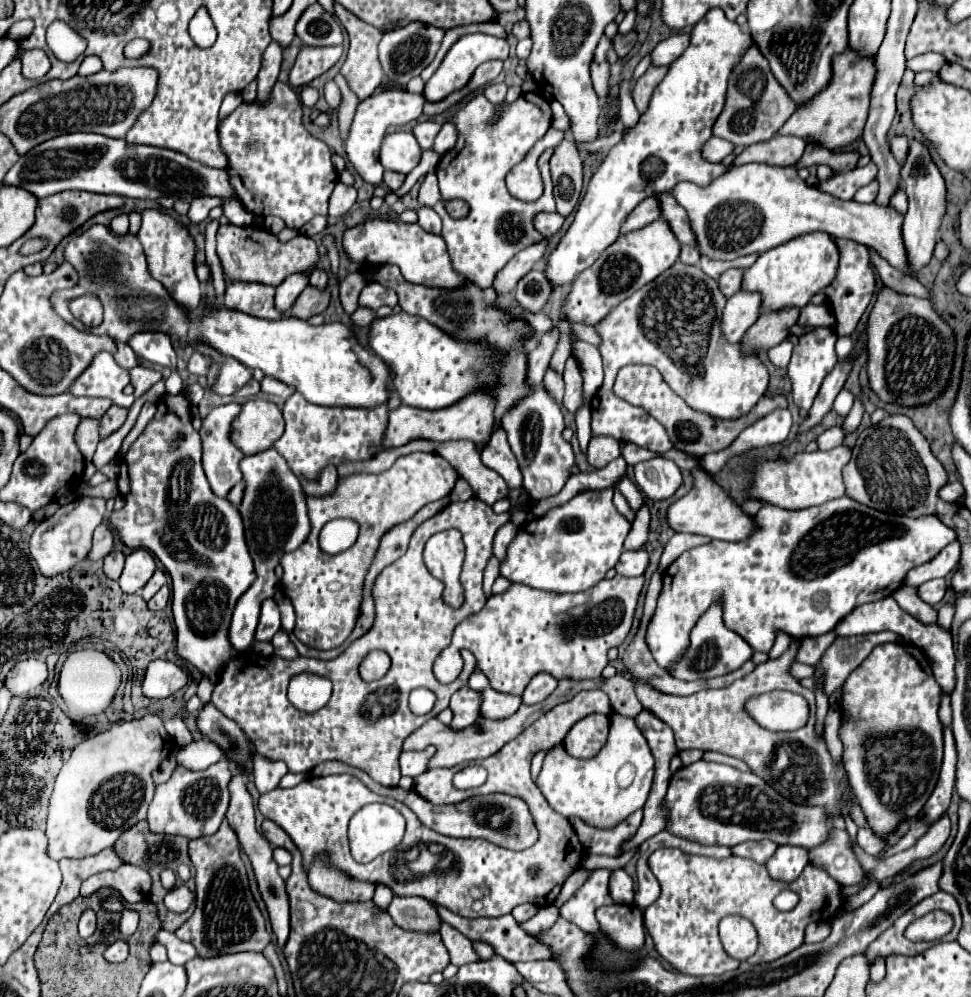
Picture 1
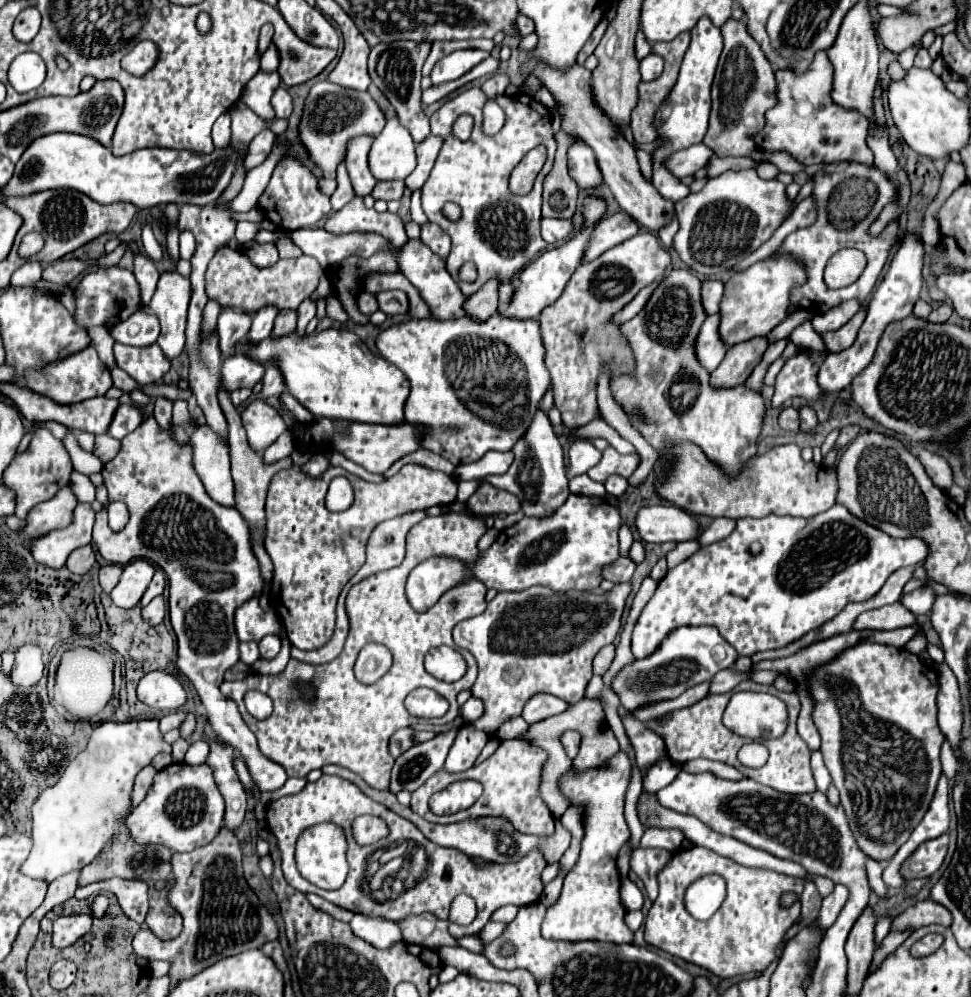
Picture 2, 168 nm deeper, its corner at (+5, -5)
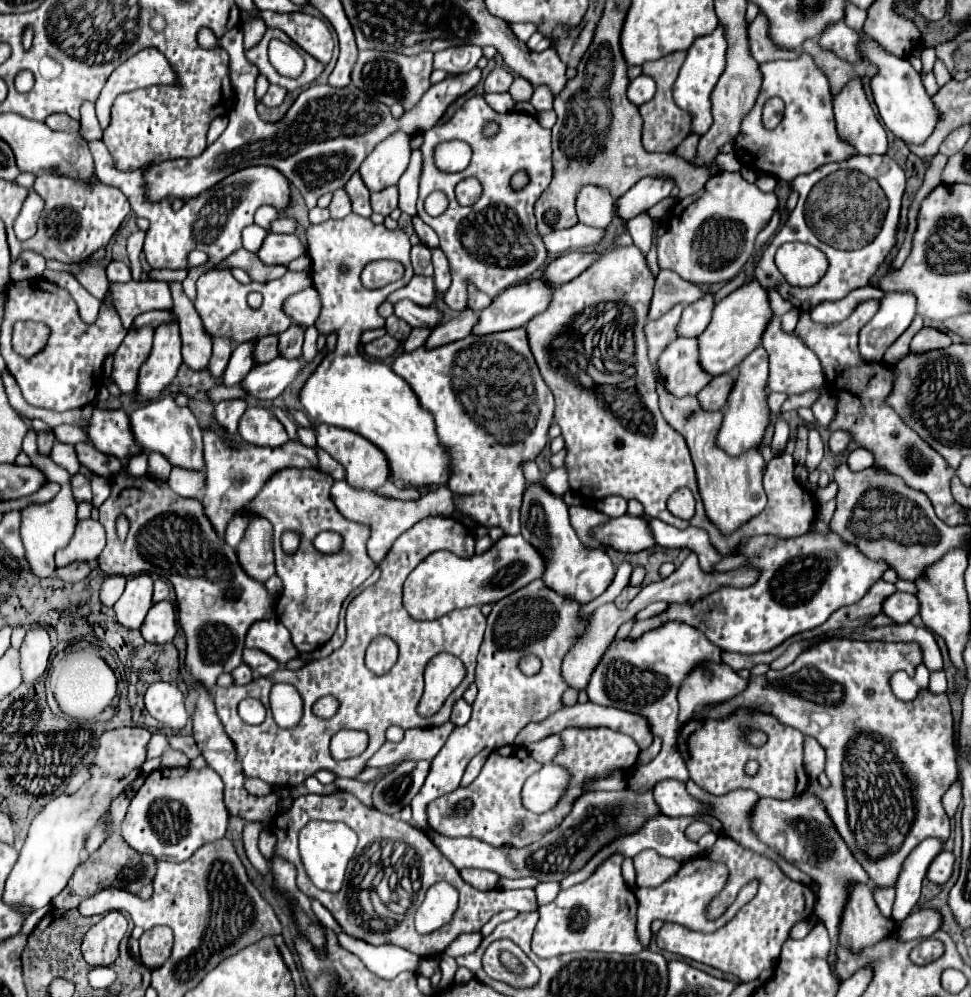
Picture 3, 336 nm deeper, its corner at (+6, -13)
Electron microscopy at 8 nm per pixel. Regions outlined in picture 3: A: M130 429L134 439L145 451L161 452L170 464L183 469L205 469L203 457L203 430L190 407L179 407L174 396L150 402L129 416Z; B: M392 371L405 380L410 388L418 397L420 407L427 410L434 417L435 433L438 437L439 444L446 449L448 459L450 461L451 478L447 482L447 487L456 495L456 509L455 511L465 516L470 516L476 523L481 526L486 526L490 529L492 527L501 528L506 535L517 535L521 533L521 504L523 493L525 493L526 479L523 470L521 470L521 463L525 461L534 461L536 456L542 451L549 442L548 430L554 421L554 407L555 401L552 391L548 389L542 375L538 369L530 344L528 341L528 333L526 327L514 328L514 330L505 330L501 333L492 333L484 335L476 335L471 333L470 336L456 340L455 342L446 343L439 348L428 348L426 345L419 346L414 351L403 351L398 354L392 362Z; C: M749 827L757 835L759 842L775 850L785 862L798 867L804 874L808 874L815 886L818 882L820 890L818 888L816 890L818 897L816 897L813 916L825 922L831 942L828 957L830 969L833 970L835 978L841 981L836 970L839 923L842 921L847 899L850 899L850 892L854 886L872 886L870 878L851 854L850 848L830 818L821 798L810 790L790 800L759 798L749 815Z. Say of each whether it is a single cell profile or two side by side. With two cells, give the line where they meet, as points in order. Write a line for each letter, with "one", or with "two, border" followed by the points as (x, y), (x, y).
A: one
B: one
C: one

